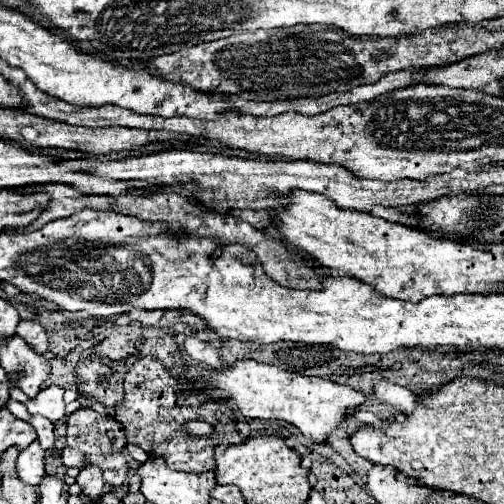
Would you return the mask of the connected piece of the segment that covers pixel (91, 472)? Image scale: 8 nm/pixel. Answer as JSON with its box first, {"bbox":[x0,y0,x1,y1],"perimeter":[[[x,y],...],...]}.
{"bbox":[76,466,104,500],"perimeter":[[[86,466],[80,470],[80,474],[76,476],[78,486],[82,488],[82,494],[88,496],[90,500],[98,500],[104,494],[104,482],[102,482],[102,470],[98,470],[98,466]]]}

